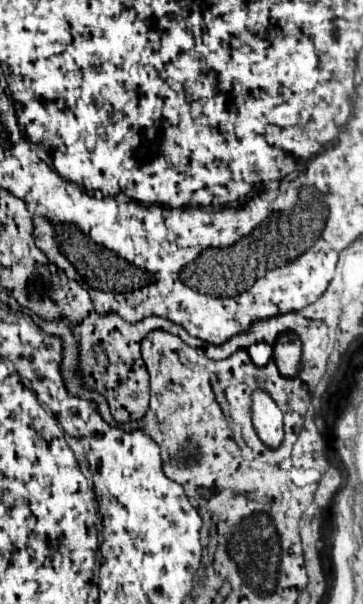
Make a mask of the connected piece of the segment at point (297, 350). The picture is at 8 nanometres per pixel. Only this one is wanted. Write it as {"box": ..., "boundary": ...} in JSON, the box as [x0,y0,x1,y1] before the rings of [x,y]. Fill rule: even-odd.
{"box":[273,334,301,376],"boundary":[[[279,334],[273,346],[273,360],[279,368],[281,376],[297,376],[299,360],[301,360],[301,342],[295,334]]]}

